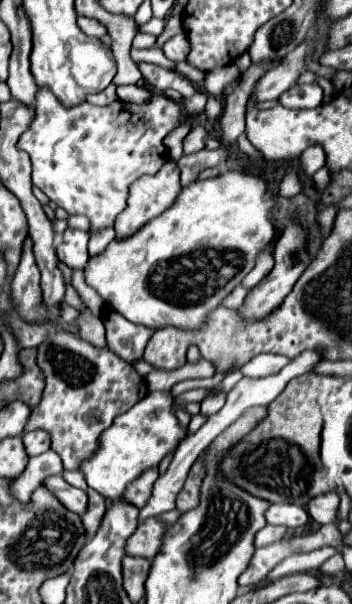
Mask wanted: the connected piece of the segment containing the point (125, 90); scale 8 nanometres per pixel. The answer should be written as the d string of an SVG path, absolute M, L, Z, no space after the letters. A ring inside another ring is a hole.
M118 86L118 98L128 100L128 102L144 102L148 100L150 90L140 88L140 86Z

